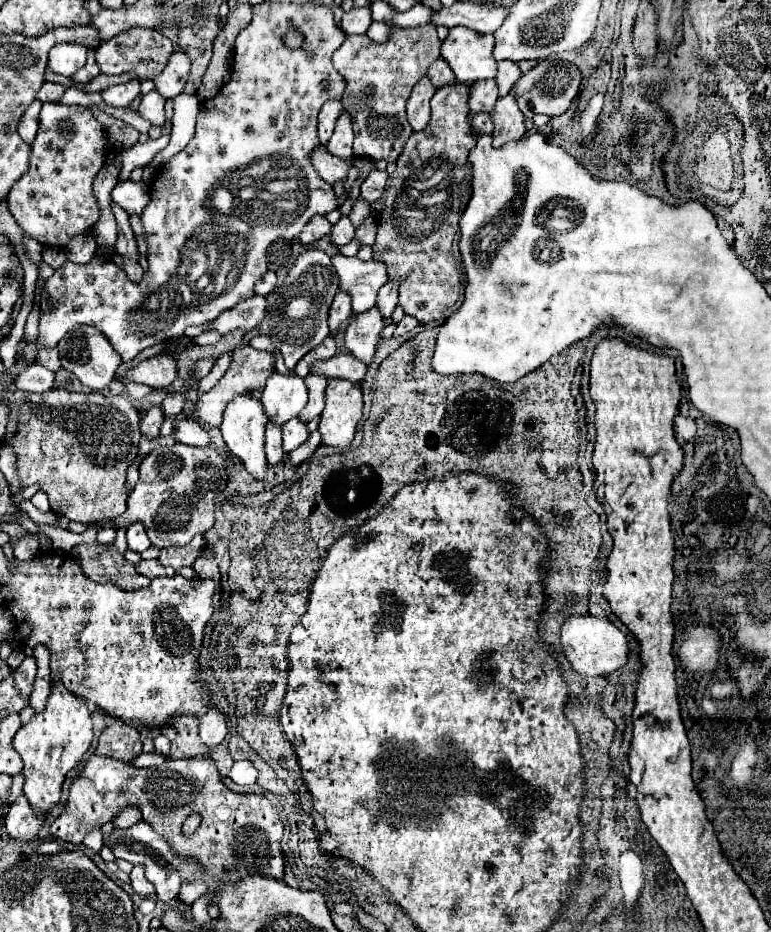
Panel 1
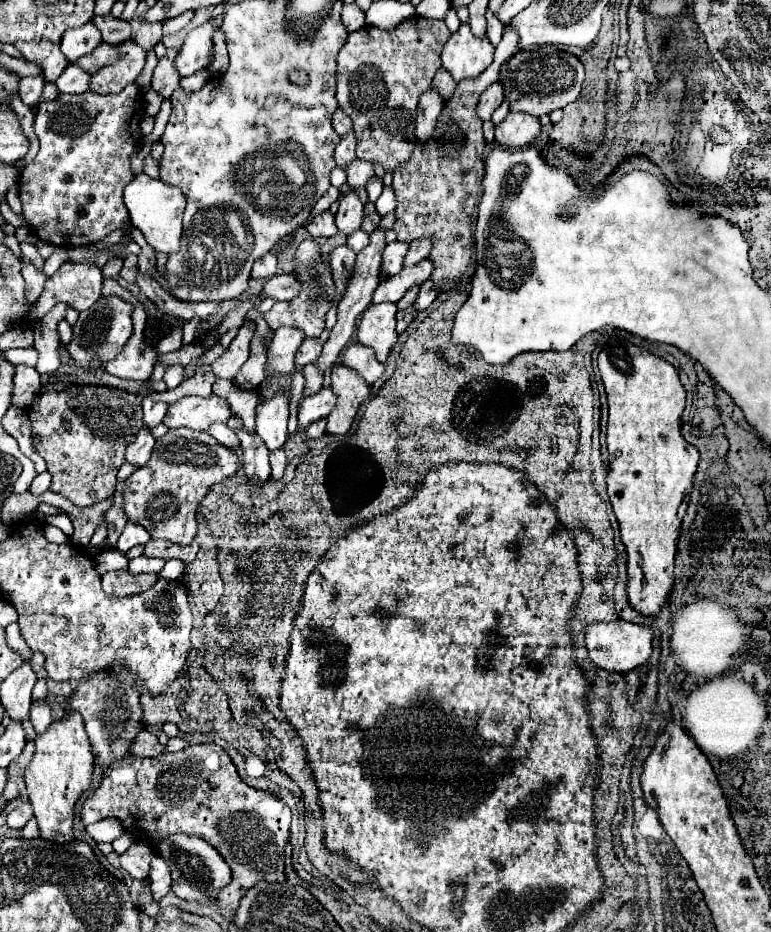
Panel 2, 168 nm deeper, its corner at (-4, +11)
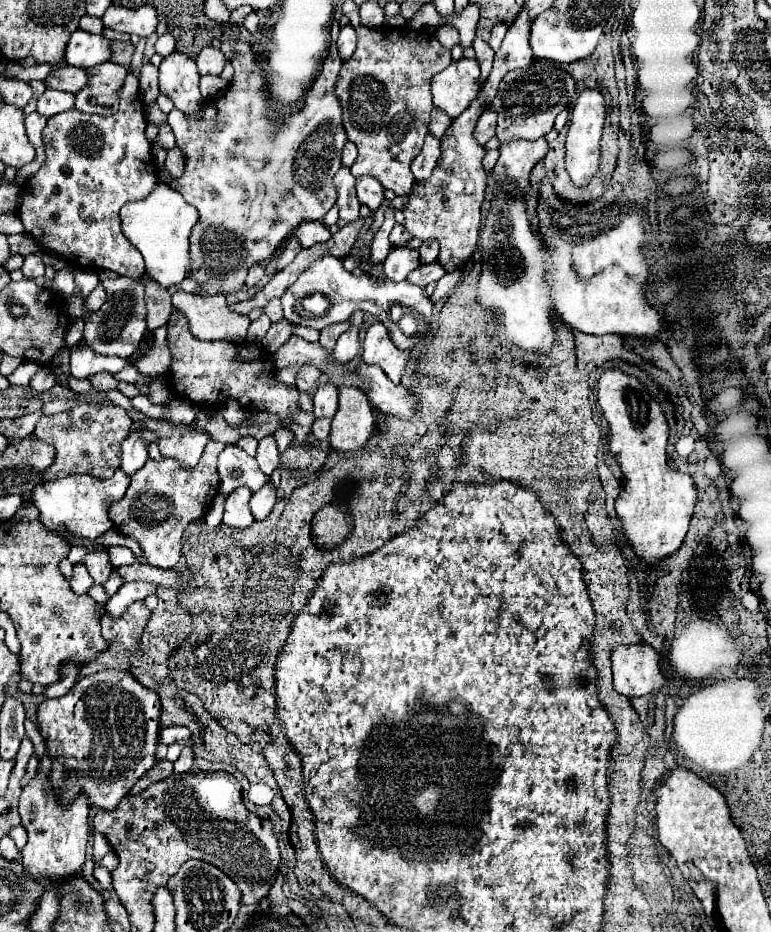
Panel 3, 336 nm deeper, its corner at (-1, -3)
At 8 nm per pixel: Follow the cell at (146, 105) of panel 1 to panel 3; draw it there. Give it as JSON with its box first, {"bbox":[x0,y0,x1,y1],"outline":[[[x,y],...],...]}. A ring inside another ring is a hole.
{"bbox":[160,53,202,115],"outline":[[[172,53],[160,63],[160,93],[170,97],[184,115],[192,115],[202,107],[198,79],[196,63],[184,53]]]}

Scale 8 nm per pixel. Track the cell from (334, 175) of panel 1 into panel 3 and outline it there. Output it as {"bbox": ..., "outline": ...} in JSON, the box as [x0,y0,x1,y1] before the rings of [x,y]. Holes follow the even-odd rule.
{"bbox":[356,177,384,211],"outline":[[[358,177],[356,179],[356,191],[358,191],[358,201],[368,205],[372,211],[378,211],[382,201],[384,201],[384,187],[380,185],[378,179],[372,177]]]}

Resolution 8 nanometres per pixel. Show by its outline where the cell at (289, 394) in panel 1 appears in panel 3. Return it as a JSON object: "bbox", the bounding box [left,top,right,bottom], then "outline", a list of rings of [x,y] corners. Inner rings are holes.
{"bbox":[256,435,278,475],"outline":[[[268,435],[260,441],[256,461],[266,475],[272,475],[272,471],[278,469],[278,447],[276,447],[276,441],[272,435]]]}

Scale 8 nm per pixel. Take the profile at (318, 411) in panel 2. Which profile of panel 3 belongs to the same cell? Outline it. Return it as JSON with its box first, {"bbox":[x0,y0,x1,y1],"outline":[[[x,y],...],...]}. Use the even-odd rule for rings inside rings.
{"bbox":[314,383,338,417],"outline":[[[324,383],[314,393],[314,417],[334,417],[338,411],[338,387]]]}

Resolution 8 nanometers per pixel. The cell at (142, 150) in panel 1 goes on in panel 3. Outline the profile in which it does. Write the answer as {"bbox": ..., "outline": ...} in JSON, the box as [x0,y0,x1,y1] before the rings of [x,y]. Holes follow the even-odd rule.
{"bbox":[200,75,228,99],"outline":[[[206,75],[206,77],[200,79],[200,93],[202,93],[204,99],[212,99],[212,97],[222,95],[226,91],[226,87],[228,87],[228,81],[222,79],[222,77]]]}

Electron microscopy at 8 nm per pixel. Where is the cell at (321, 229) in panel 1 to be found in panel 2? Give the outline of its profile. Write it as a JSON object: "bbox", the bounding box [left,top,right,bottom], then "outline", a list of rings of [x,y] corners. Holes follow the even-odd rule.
{"bbox":[307,211,337,237],"outline":[[[323,211],[323,213],[315,215],[307,223],[307,231],[313,237],[333,237],[337,233],[337,227],[335,227],[335,221],[333,221],[331,211]]]}

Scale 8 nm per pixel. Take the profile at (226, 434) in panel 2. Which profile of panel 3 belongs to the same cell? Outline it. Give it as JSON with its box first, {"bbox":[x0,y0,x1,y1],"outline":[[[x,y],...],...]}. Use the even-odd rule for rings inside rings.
{"bbox":[218,445,270,495],"outline":[[[238,445],[224,447],[218,457],[218,475],[222,495],[230,495],[238,487],[248,487],[256,493],[270,481],[270,477],[260,471],[256,459],[246,455]]]}

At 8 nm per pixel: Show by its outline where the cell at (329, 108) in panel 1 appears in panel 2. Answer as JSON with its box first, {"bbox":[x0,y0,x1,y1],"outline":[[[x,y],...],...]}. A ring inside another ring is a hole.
{"bbox":[333,109,351,135],"outline":[[[335,109],[335,113],[333,113],[333,129],[339,133],[339,135],[343,135],[343,133],[347,133],[347,129],[351,131],[351,119],[349,119],[349,115],[343,115],[341,113],[341,109]]]}

